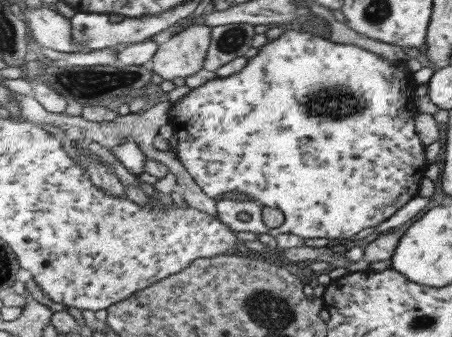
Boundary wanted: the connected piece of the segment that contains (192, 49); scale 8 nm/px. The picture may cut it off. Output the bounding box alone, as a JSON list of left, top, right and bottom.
[151,25,210,82]

